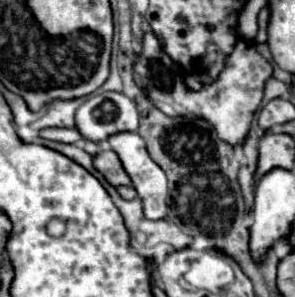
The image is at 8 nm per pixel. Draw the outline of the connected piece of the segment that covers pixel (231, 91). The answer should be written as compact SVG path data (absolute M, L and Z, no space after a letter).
M145 32L141 38L141 52L133 62L133 80L145 90L149 102L163 110L163 114L175 118L203 118L211 122L211 128L223 142L231 146L241 146L247 138L251 120L261 104L265 82L273 76L273 66L255 50L255 44L239 38L233 52L225 58L225 68L219 78L211 84L203 84L201 90L189 90L185 82L179 78L179 66L173 62L161 48L157 36L153 32Z

